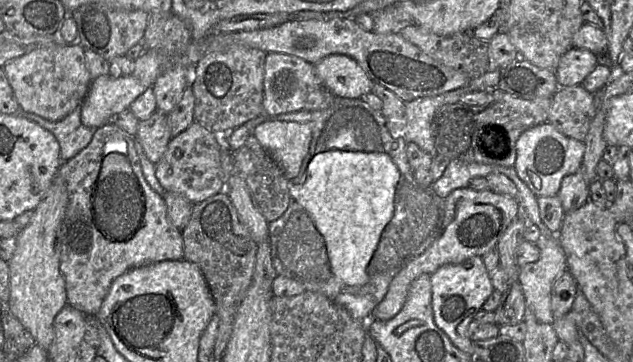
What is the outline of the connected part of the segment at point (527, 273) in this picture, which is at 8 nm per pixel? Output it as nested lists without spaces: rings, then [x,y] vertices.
[[[540,234],[535,243],[540,250],[536,262],[519,268],[518,282],[525,297],[526,306],[538,321],[553,325],[550,293],[553,284],[567,271],[566,257],[556,234]]]

